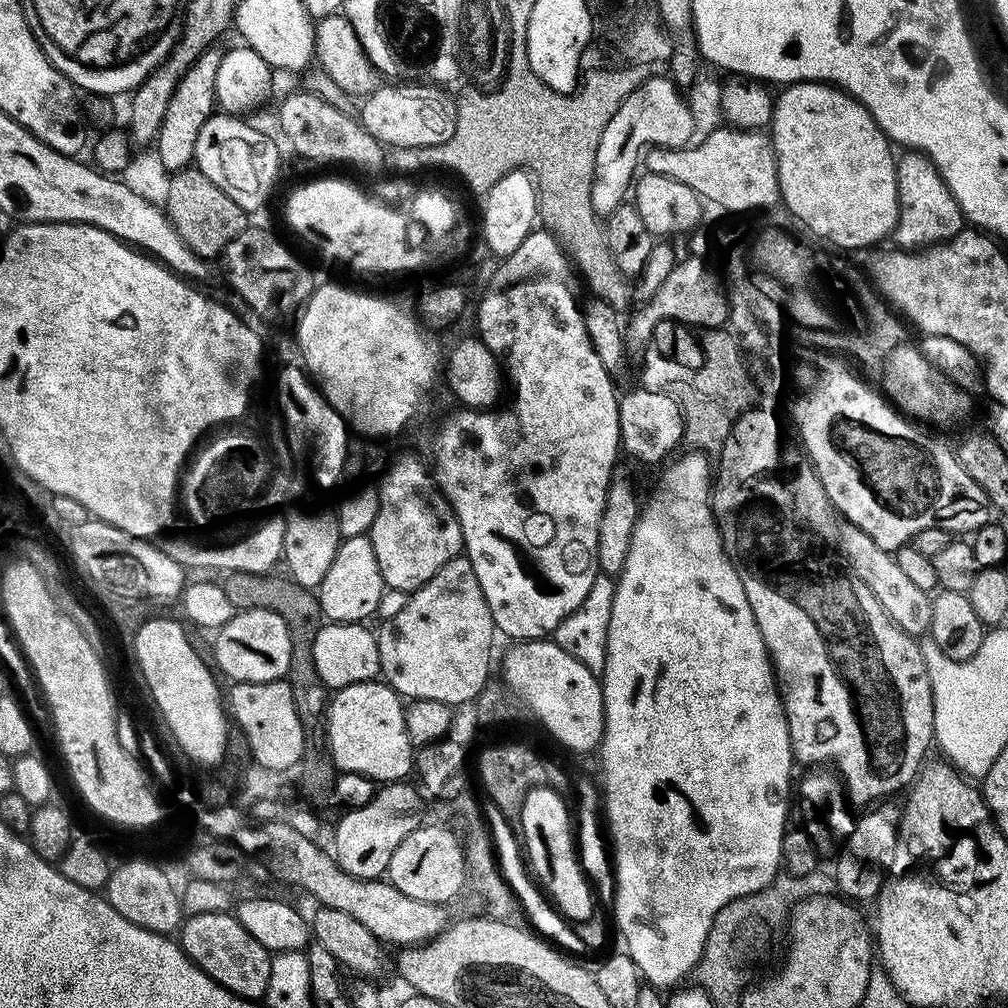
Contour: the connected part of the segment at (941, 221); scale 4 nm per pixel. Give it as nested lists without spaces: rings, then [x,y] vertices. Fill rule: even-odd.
[[[908,150],[903,155],[896,162],[898,218],[894,233],[895,247],[900,250],[919,250],[955,239],[959,232],[965,231],[966,221],[942,174],[932,159],[921,152]]]

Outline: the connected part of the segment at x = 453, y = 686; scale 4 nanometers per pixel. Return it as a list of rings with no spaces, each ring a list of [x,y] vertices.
[[[455,556],[430,582],[416,589],[407,597],[405,608],[398,611],[390,620],[396,632],[375,633],[380,659],[379,675],[401,698],[408,700],[429,700],[442,702],[449,706],[475,701],[480,691],[489,683],[488,655],[492,652],[492,636],[497,635],[496,627],[490,614],[490,606],[486,606],[486,598],[482,598],[482,586],[478,586],[478,578],[474,574],[474,566],[470,566],[467,556]]]

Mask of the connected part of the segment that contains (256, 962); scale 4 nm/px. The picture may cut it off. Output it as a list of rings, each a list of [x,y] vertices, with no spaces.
[[[231,911],[215,912],[214,914],[198,914],[197,916],[188,916],[183,921],[182,927],[178,932],[178,943],[180,949],[188,955],[191,960],[214,982],[218,982],[226,990],[230,990],[235,996],[241,996],[244,1000],[263,1001],[267,994],[267,987],[270,983],[271,962],[273,953],[258,942],[246,931],[246,926],[236,920]]]

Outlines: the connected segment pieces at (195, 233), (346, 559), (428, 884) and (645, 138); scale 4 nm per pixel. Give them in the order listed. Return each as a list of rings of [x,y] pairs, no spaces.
[[[189,166],[180,171],[173,171],[169,175],[170,194],[164,208],[172,219],[172,224],[182,234],[182,238],[193,250],[205,258],[219,257],[249,227],[250,216],[230,198],[230,194],[222,194],[206,174],[202,174],[199,168]]]
[[[368,536],[341,539],[334,562],[318,587],[321,617],[334,624],[368,622],[377,615],[384,592],[382,570],[378,570],[378,558],[374,555],[371,539]]]
[[[417,826],[394,850],[386,873],[388,883],[393,884],[402,894],[418,898],[418,902],[447,905],[460,891],[465,890],[468,866],[465,860],[465,845],[461,837],[455,836],[448,828],[424,828]]]
[[[654,76],[646,81],[643,79],[634,91],[627,93],[621,99],[614,117],[610,118],[605,130],[602,130],[598,150],[595,151],[591,182],[592,211],[599,217],[608,217],[625,203],[626,194],[628,192],[629,195],[637,175],[640,150],[645,144],[683,148],[693,139],[691,136],[696,132],[696,127],[690,105],[671,78],[662,76]]]

